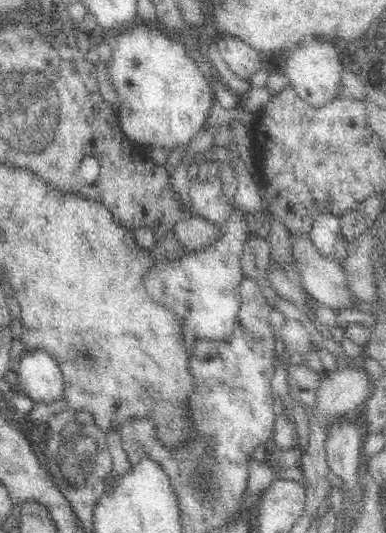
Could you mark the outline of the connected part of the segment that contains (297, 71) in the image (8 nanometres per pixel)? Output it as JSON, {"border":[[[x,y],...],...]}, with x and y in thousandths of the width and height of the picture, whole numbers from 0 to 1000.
{"border":[[[806,69],[785,81],[767,81],[751,105],[728,114],[725,135],[751,152],[749,161],[762,165],[772,180],[803,199],[829,203],[873,184],[881,173],[886,120],[878,96],[863,81],[834,79],[837,73]]]}

